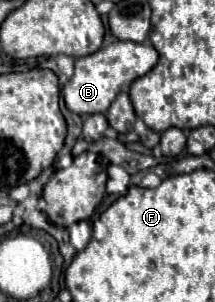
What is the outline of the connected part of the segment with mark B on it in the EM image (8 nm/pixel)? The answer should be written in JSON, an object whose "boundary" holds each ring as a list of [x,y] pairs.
{"boundary":[[[115,40],[109,46],[97,50],[95,54],[83,56],[75,60],[75,74],[69,78],[69,82],[63,86],[63,98],[67,110],[75,114],[105,114],[115,100],[115,96],[127,88],[133,80],[147,74],[159,60],[157,50],[145,42],[121,42]]]}

